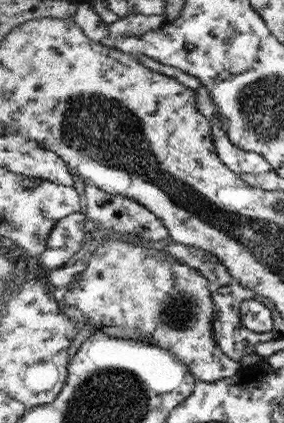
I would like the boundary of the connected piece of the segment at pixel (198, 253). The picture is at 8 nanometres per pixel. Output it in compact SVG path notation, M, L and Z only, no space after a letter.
M175 241L163 250L168 251L181 263L202 271L202 274L210 279L213 291L235 283L232 276L229 275L229 268L210 251Z

